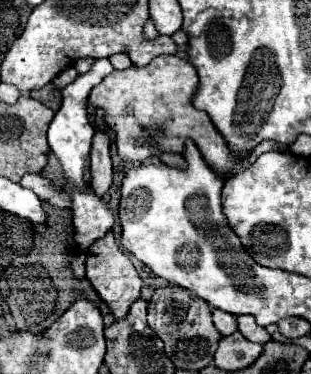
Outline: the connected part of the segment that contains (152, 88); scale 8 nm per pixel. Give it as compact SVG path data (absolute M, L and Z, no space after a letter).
M160 55L148 67L130 67L124 71L112 71L90 93L88 103L106 111L106 123L116 133L118 155L124 161L146 161L160 153L182 153L184 141L192 139L202 151L204 159L222 175L232 175L250 167L258 155L266 151L288 151L276 143L260 143L250 155L238 159L226 147L222 135L218 135L208 113L194 109L192 95L198 85L196 69L176 55Z

